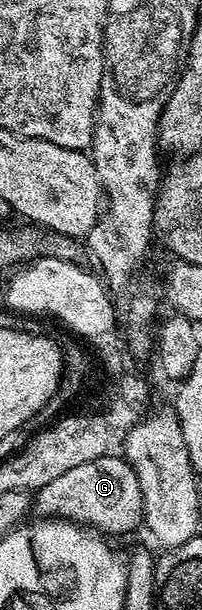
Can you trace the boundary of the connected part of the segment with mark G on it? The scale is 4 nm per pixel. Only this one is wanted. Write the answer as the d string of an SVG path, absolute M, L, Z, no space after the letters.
M114 456L80 463L80 467L72 467L72 471L64 471L64 475L52 479L52 483L37 490L32 501L33 512L46 519L77 521L103 535L130 533L137 525L141 526L144 518L140 479L125 456Z

